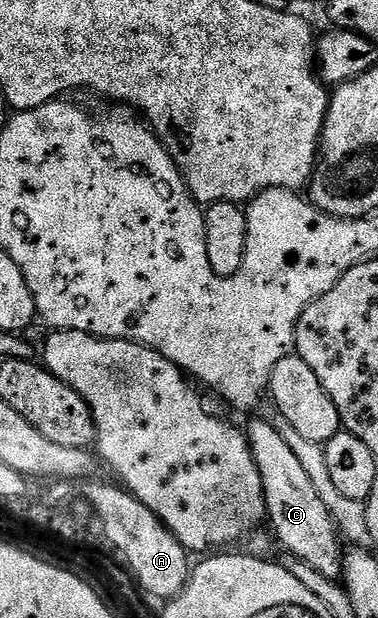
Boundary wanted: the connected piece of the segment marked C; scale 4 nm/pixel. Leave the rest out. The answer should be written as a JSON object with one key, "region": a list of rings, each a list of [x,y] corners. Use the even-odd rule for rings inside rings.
{"region":[[[255,421],[246,426],[247,442],[251,448],[253,459],[257,463],[257,471],[261,473],[263,494],[267,504],[266,520],[271,521],[271,529],[275,537],[284,545],[290,556],[313,567],[318,574],[333,582],[340,580],[343,571],[344,550],[339,550],[340,534],[335,528],[329,507],[321,500],[321,495],[310,481],[305,467],[293,455],[293,447],[281,439],[274,424],[268,421]]]}

